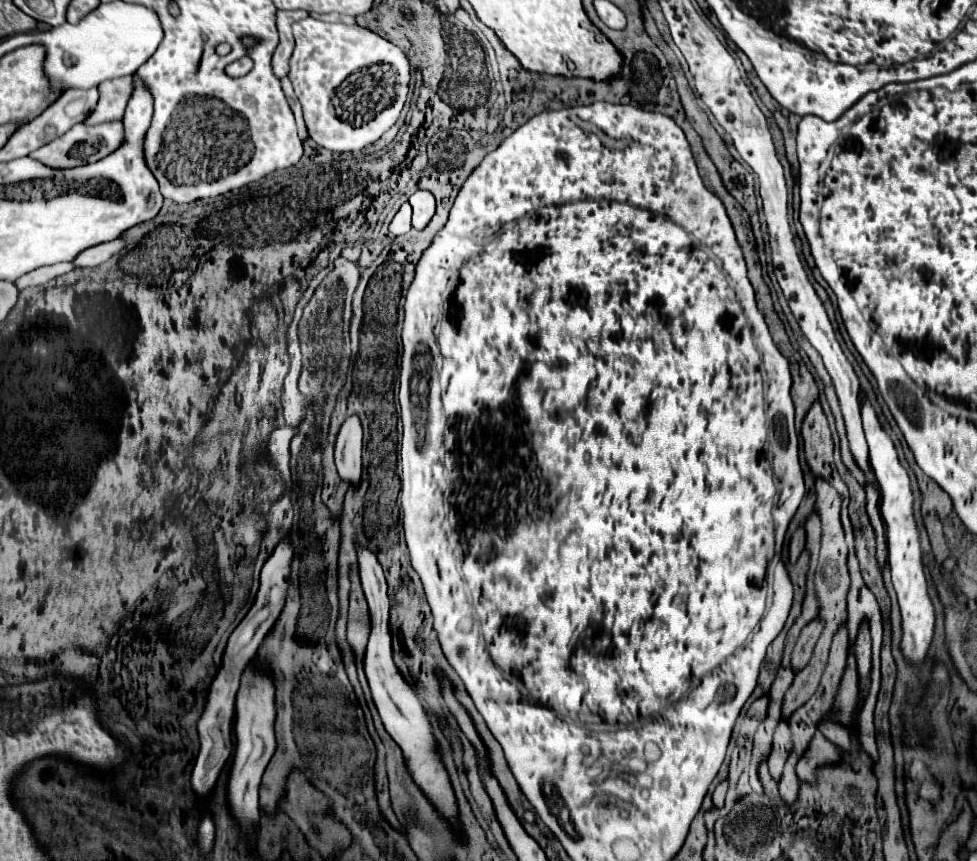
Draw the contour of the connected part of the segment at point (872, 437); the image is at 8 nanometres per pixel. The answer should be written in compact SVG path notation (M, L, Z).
M869 400L863 402L861 406L861 416L863 416L863 428L869 444L869 458L871 466L877 474L877 480L883 490L883 506L881 514L887 522L887 534L889 534L889 564L891 564L891 580L899 598L901 606L901 616L903 616L903 640L901 648L903 654L913 662L919 664L931 644L933 638L933 624L935 624L935 614L933 614L933 604L927 594L927 580L923 574L923 562L921 562L921 548L919 548L919 536L917 536L917 526L913 520L913 494L909 486L909 476L907 470L899 464L897 450L891 442L891 438L883 432Z

